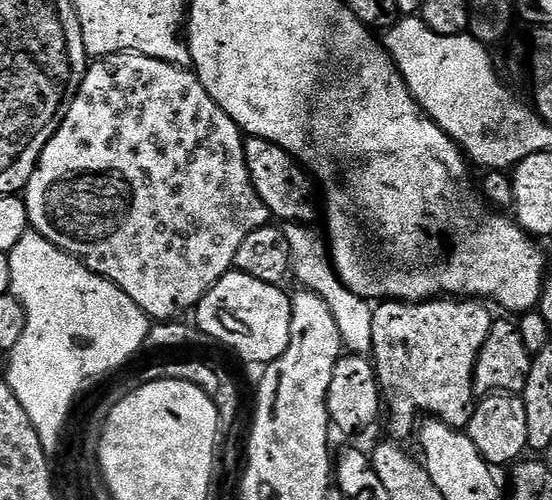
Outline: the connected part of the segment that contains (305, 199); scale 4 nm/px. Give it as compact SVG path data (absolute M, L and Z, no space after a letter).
M245 138L244 152L246 153L246 169L250 173L250 181L254 185L254 189L258 193L258 197L262 197L262 201L266 205L269 216L273 220L279 221L281 224L300 223L315 224L316 219L316 195L318 199L318 187L314 182L313 176L288 152L278 145L274 145L265 139Z

